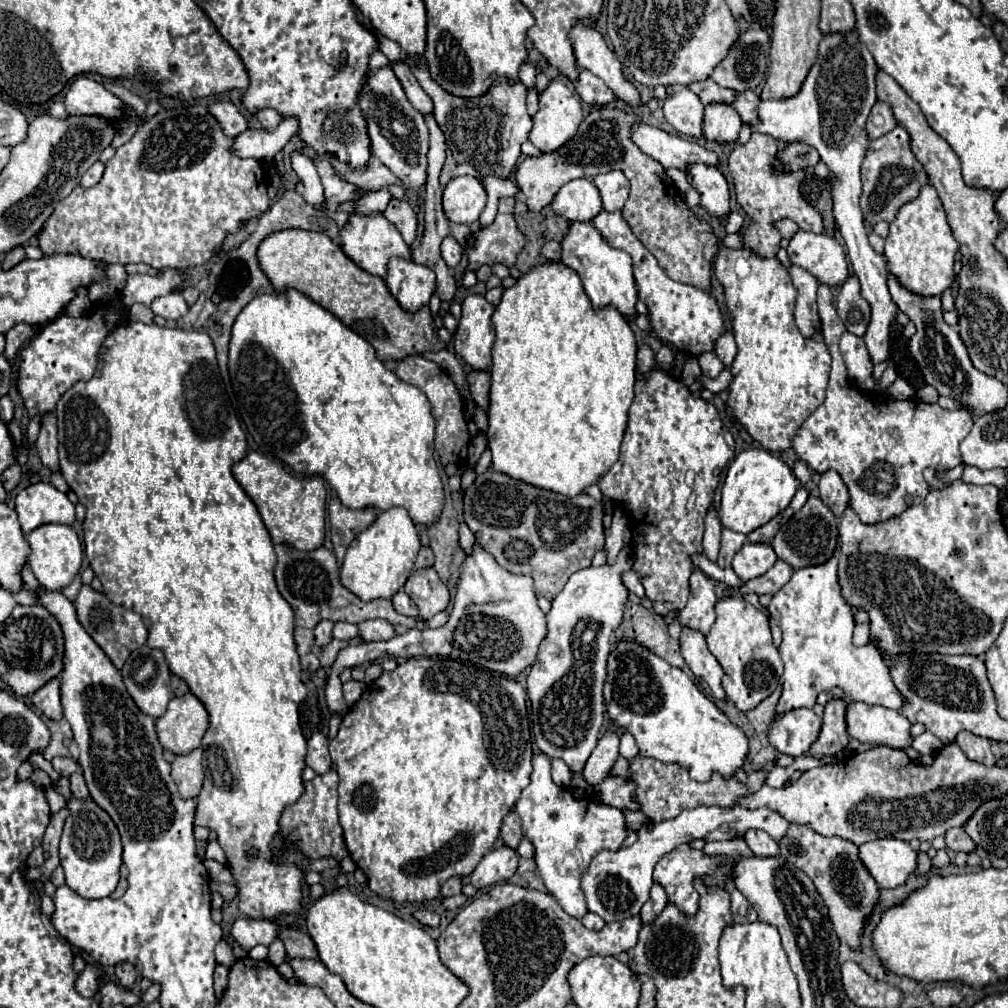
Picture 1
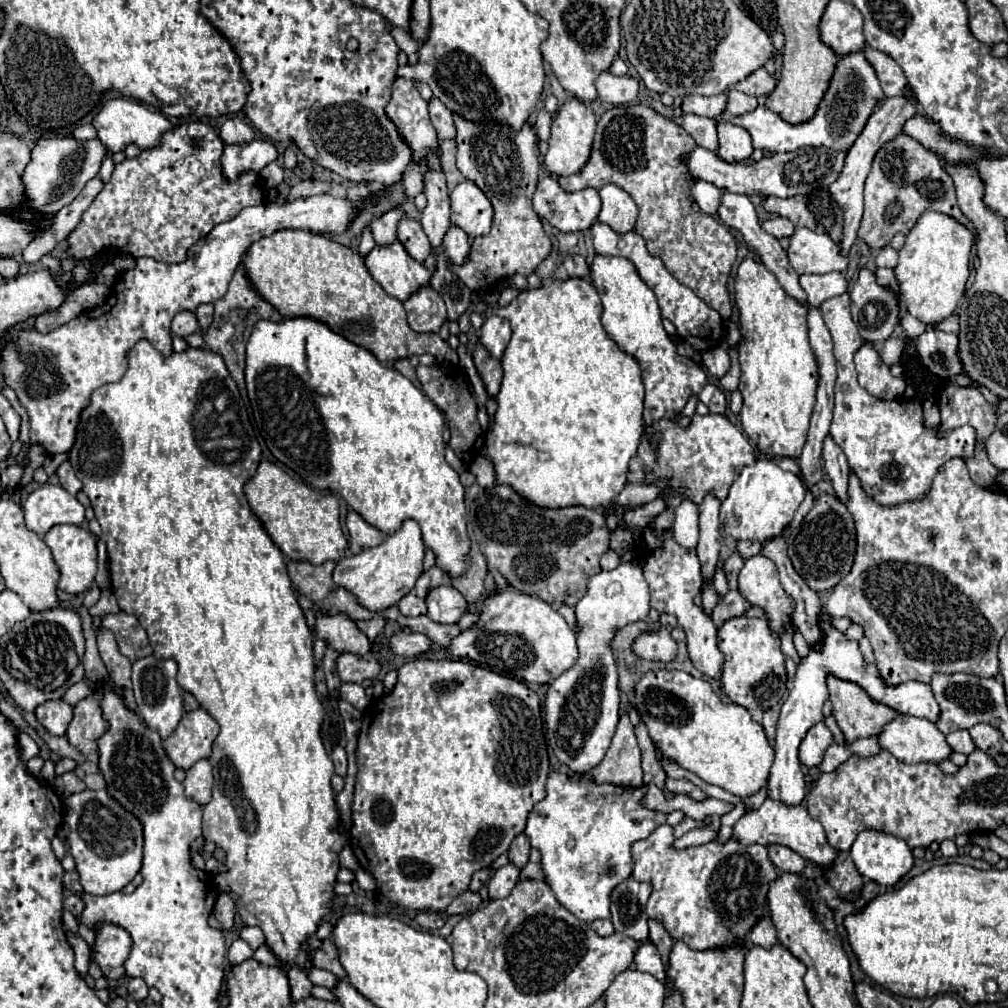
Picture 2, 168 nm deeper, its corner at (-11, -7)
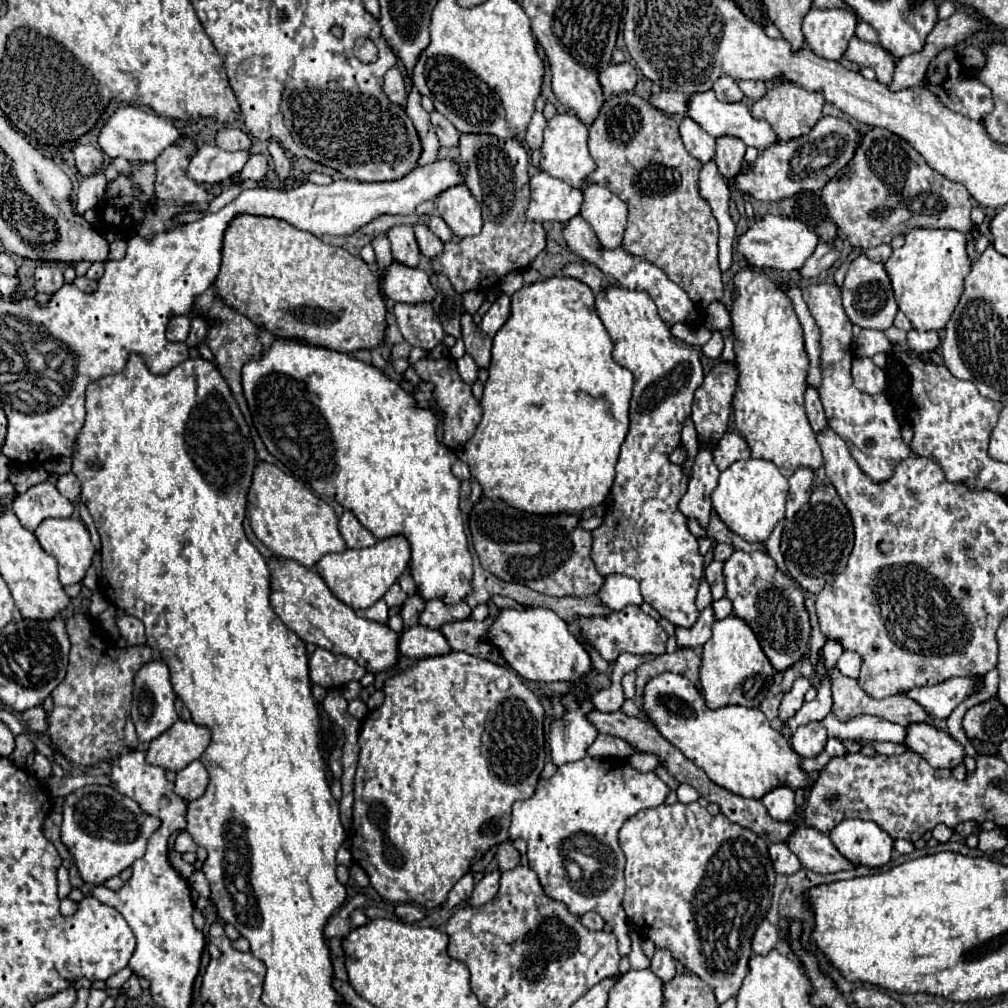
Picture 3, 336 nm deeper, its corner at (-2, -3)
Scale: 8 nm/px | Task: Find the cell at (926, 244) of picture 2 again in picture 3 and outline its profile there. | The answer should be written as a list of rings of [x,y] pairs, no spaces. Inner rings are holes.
[[[911,229],[905,245],[895,249],[885,269],[889,273],[899,309],[907,315],[917,331],[941,331],[951,319],[957,299],[963,295],[963,279],[971,271],[967,257],[967,239],[953,229]]]

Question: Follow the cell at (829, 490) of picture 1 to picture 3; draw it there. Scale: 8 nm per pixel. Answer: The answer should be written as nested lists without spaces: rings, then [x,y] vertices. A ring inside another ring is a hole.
[[[807,385],[807,391],[805,391],[805,409],[807,409],[807,417],[809,417],[813,431],[819,433],[827,425],[827,421],[825,421],[823,405],[821,405],[821,399],[819,399],[819,391],[815,387],[809,387],[809,385]]]

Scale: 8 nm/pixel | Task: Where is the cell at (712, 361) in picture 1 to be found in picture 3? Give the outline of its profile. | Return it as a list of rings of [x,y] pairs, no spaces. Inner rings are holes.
[[[713,331],[711,339],[703,345],[703,353],[711,359],[719,359],[723,351],[723,333],[721,331]]]

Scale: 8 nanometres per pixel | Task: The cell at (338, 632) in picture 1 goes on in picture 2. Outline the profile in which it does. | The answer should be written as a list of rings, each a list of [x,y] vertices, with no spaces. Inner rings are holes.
[[[378,617],[378,619],[370,619],[370,621],[358,621],[356,627],[358,627],[358,629],[360,629],[360,631],[362,631],[370,641],[372,641],[372,639],[382,631],[384,623],[386,623],[386,621]]]

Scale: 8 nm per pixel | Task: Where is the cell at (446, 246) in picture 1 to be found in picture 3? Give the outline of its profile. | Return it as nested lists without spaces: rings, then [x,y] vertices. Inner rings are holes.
[[[431,213],[431,215],[429,215],[427,227],[429,227],[441,241],[449,241],[449,239],[453,237],[451,231],[449,231],[449,227],[447,227],[447,223],[445,223],[437,213]]]

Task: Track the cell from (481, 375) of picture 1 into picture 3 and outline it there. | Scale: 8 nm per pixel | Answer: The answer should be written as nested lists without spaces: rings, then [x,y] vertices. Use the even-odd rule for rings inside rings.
[[[463,313],[461,327],[463,327],[465,351],[475,359],[475,363],[479,367],[489,367],[489,361],[491,361],[491,337],[485,335],[485,331],[479,325],[473,323],[469,313]]]

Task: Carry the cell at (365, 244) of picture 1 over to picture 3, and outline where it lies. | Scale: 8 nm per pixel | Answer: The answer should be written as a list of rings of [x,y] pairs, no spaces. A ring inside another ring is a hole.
[[[391,263],[381,281],[381,289],[395,303],[431,303],[435,295],[425,271],[399,263]]]

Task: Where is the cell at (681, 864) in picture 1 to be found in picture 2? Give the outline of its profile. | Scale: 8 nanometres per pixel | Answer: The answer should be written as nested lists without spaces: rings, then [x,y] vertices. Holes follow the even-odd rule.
[[[686,817],[678,827],[660,825],[648,839],[632,845],[632,877],[654,885],[646,905],[648,917],[662,921],[672,939],[682,939],[690,949],[698,951],[744,943],[754,923],[768,913],[768,885],[778,877],[764,845],[744,847],[736,839],[730,839],[724,845],[712,841],[700,847],[686,847],[682,851],[672,847],[674,839],[702,823],[704,821],[698,823]]]

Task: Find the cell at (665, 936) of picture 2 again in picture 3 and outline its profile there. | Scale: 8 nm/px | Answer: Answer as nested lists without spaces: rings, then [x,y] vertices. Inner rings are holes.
[[[657,949],[655,951],[649,969],[657,977],[661,977],[661,981],[665,981],[665,983],[669,983],[677,975],[677,963],[675,963],[673,955],[669,955],[669,951],[665,951],[665,949]]]

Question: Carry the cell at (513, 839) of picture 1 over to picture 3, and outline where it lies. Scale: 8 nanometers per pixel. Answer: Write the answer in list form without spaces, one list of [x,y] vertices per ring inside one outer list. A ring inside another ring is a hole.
[[[505,841],[499,845],[495,859],[497,859],[499,871],[509,871],[509,869],[519,865],[519,851],[513,847],[511,841]]]

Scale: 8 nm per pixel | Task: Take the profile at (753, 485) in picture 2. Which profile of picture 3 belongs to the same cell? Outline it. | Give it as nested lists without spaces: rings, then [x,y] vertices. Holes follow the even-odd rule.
[[[745,459],[735,461],[727,467],[721,477],[719,485],[715,487],[711,501],[713,509],[721,517],[721,521],[739,537],[749,543],[765,543],[775,529],[775,525],[785,517],[785,501],[787,501],[789,483],[781,475],[775,463],[763,459]]]

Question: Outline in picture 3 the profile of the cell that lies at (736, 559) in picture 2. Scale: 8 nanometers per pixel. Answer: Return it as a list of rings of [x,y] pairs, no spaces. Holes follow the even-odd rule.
[[[713,561],[709,563],[709,567],[705,569],[705,579],[711,585],[711,593],[713,599],[721,599],[725,595],[725,577],[723,577],[723,563],[721,561]]]

